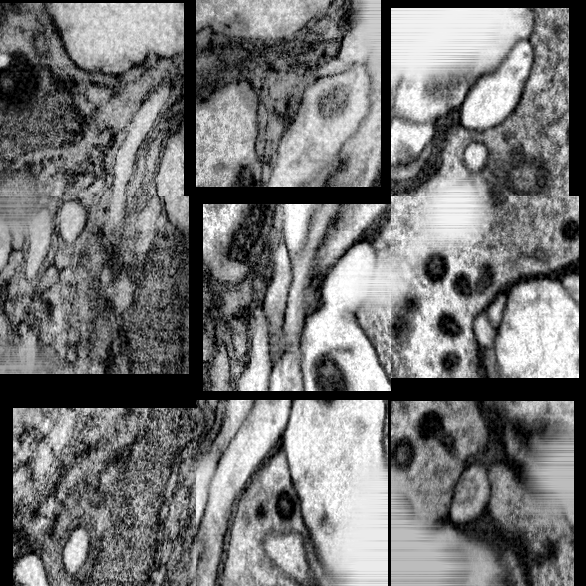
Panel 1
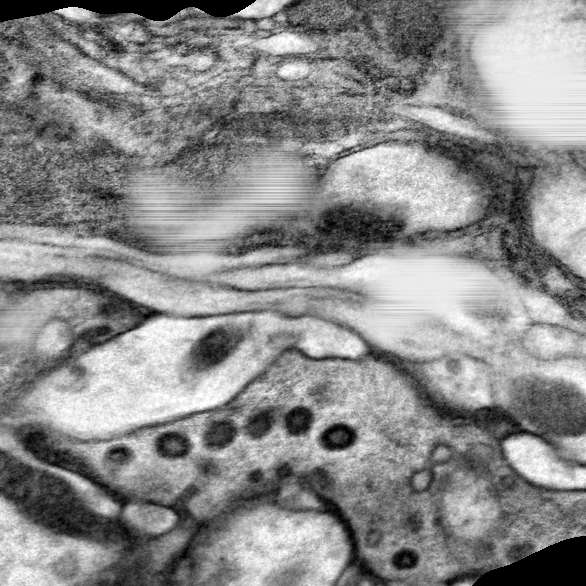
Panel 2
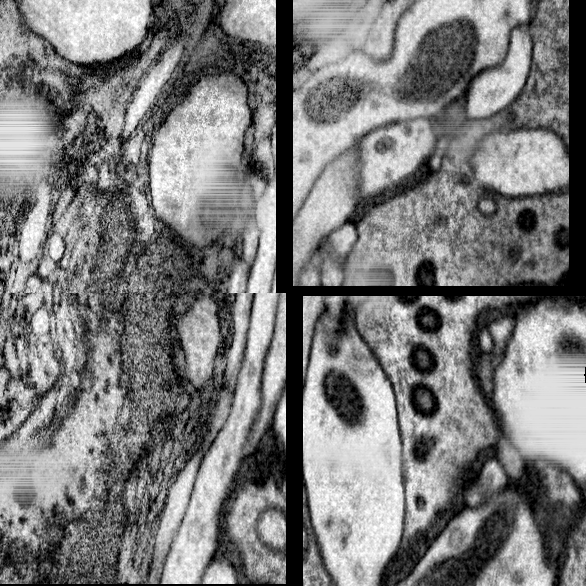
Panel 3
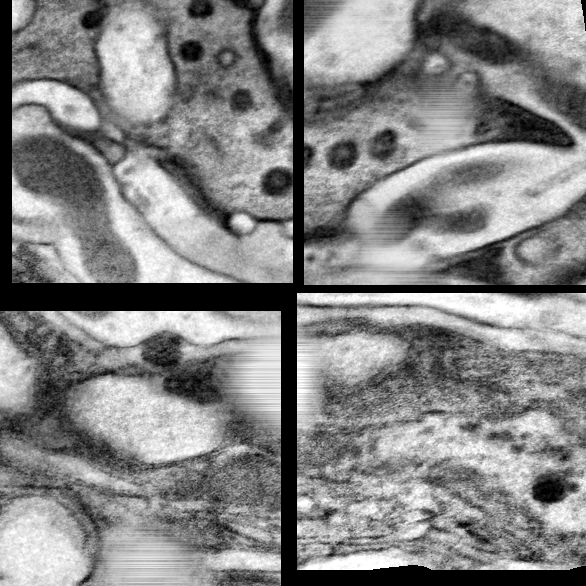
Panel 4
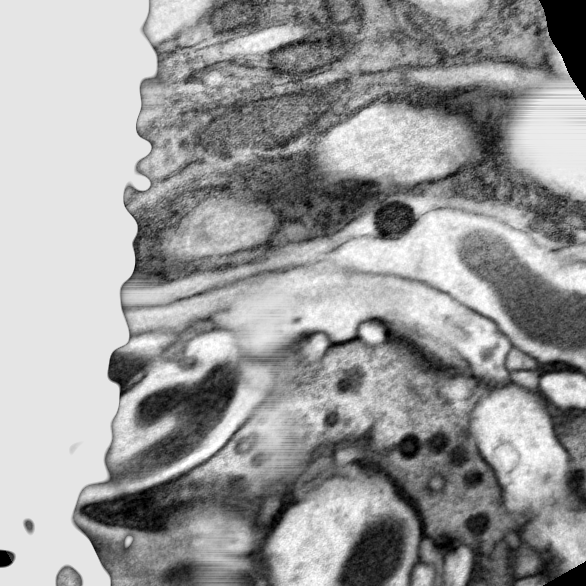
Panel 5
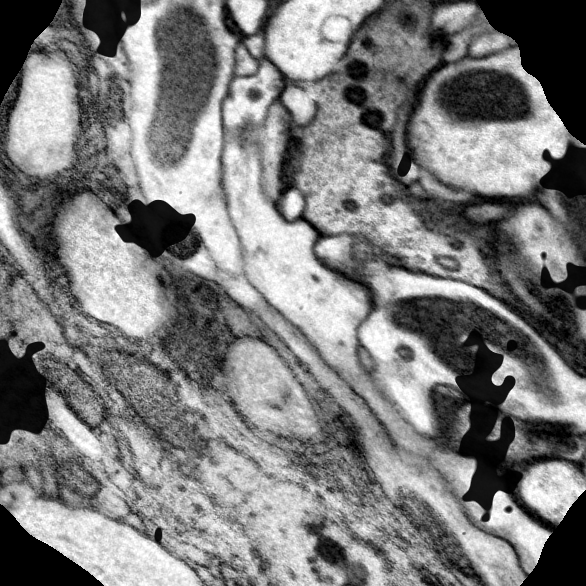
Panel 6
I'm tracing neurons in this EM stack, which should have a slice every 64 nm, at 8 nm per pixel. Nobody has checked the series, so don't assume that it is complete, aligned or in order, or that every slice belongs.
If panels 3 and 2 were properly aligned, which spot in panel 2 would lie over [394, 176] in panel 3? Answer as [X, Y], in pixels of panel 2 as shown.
[426, 384]

